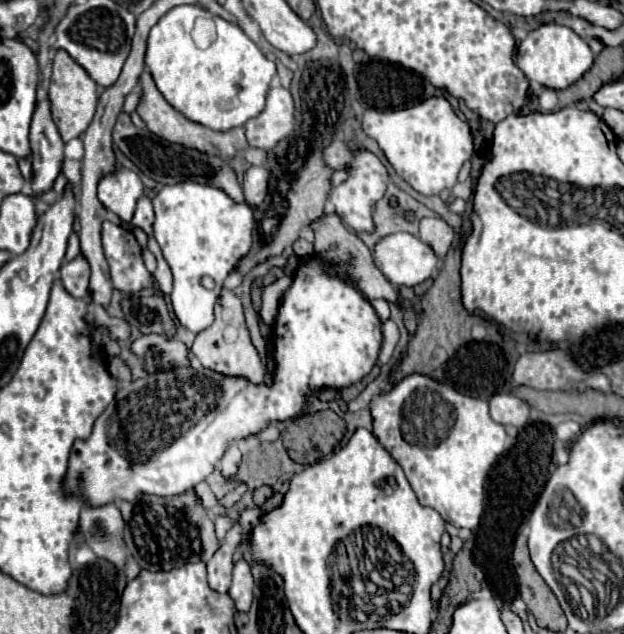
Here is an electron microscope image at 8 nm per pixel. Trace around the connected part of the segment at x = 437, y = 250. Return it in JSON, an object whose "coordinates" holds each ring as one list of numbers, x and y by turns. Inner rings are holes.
{"coordinates":[[440,218,420,220,420,240,426,242,438,258,444,258,454,240,454,230]]}

